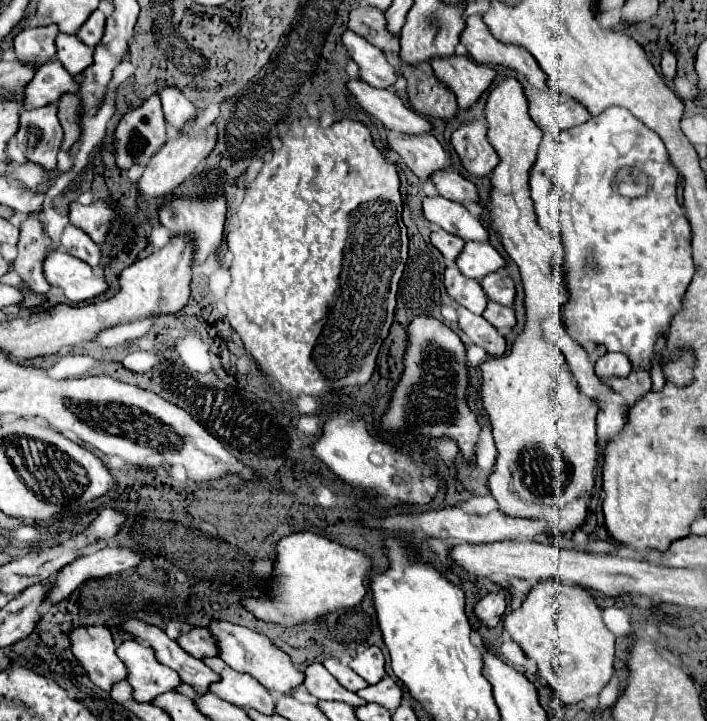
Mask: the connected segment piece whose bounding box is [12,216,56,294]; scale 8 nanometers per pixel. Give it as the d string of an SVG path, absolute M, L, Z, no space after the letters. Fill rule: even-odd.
M36 216L26 218L20 226L18 258L12 262L12 270L18 272L26 286L36 294L46 294L50 290L50 284L42 272L42 262L44 256L52 252L52 248L56 250L56 244L46 236L42 222Z

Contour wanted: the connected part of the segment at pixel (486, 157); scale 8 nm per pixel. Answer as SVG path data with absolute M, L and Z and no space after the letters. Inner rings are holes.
M484 120L462 124L452 134L452 144L470 174L488 176L500 160L494 146L488 142L488 126Z

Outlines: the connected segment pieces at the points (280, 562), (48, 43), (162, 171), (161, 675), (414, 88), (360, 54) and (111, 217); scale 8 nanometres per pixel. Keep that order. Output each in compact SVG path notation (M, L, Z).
M296 532L276 544L276 576L270 594L244 598L244 606L260 620L284 626L312 622L326 612L356 606L364 594L364 576L370 572L370 558L358 550L340 546L314 532Z
M44 26L44 28L26 28L14 38L14 52L16 60L24 64L32 64L38 70L44 62L56 58L56 40L58 28Z
M192 118L192 122L186 122L182 126L182 130L174 138L170 138L158 150L156 156L152 156L148 168L144 170L144 174L136 182L136 188L140 190L140 194L144 198L158 198L158 196L170 194L182 180L186 180L192 172L196 172L198 164L214 150L216 140L218 140L218 128L216 128L216 124L210 124L210 128L208 126L200 128L196 132L194 132L194 124L196 124L196 118Z
M126 640L116 652L128 666L128 682L134 688L134 698L138 702L152 702L152 698L172 692L182 684L180 676L172 668L156 660L150 646L138 644L136 640Z
M400 62L400 74L408 80L408 98L414 110L420 110L420 114L426 116L438 116L438 118L452 118L458 110L456 96L440 84L440 80L434 76L430 64L404 64Z
M346 30L342 36L344 46L352 52L352 60L360 66L360 78L374 88L390 88L398 80L394 66L386 60L382 50L372 46L366 38Z
M98 200L90 206L84 206L80 202L70 204L70 224L82 228L98 244L106 242L110 224L118 220L118 216L118 210L112 208L106 200Z

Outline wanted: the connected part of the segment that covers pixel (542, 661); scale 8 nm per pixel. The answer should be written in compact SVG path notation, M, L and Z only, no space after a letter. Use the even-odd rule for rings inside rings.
M558 580L536 584L522 606L504 618L504 630L536 662L538 674L548 680L564 704L600 694L614 672L614 634L606 628L590 592L580 586Z

